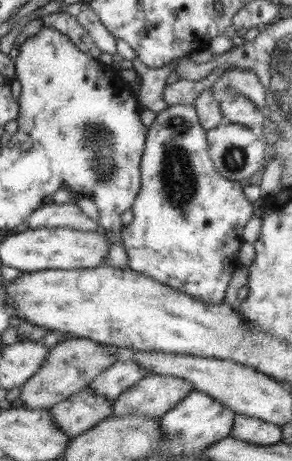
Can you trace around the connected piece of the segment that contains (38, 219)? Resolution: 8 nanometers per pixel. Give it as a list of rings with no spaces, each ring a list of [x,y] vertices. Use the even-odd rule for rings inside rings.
[[[77,203],[43,204],[24,220],[29,229],[69,227],[83,231],[97,231],[99,221],[89,218]]]

